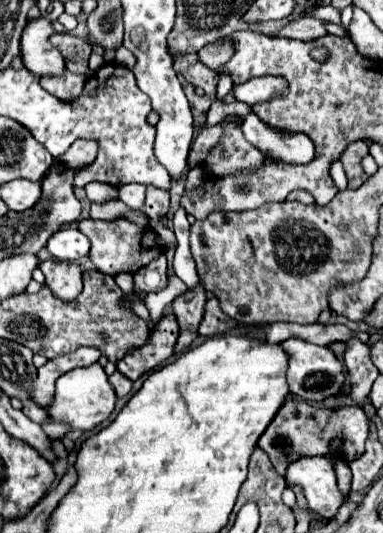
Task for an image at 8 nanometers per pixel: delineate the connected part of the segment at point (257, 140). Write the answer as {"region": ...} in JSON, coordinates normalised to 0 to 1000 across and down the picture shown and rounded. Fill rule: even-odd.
{"region":[[[663,212],[637,220],[632,250],[668,280],[726,302],[799,310],[820,298],[820,272],[794,250],[726,250],[721,242],[705,242],[695,231],[684,231]]]}

